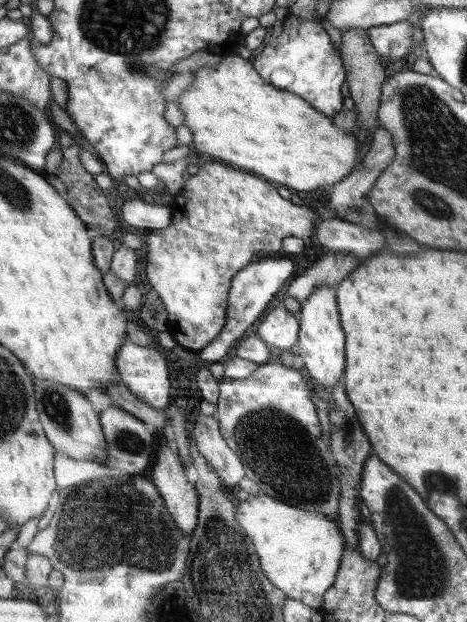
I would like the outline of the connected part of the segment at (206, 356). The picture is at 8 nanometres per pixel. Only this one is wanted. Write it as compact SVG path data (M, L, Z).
M272 257L253 262L252 265L247 265L243 270L240 270L233 277L232 286L229 289L228 318L225 321L224 329L221 330L220 336L215 341L210 342L204 349L196 352L197 356L208 364L219 362L219 360L230 356L229 350L247 336L249 328L269 308L267 302L271 302L275 298L275 294L281 290L281 286L285 286L285 282L293 276L293 270L295 270L295 264L289 258Z

